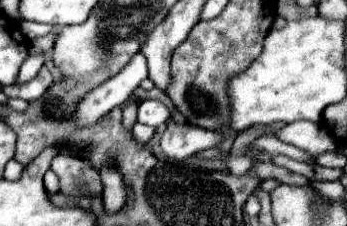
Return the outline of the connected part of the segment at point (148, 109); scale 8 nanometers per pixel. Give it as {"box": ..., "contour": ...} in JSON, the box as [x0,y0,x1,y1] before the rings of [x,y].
{"box":[138,99,170,127],"contour":[[[146,99],[138,105],[138,123],[158,127],[170,119],[170,109],[156,99]]]}

